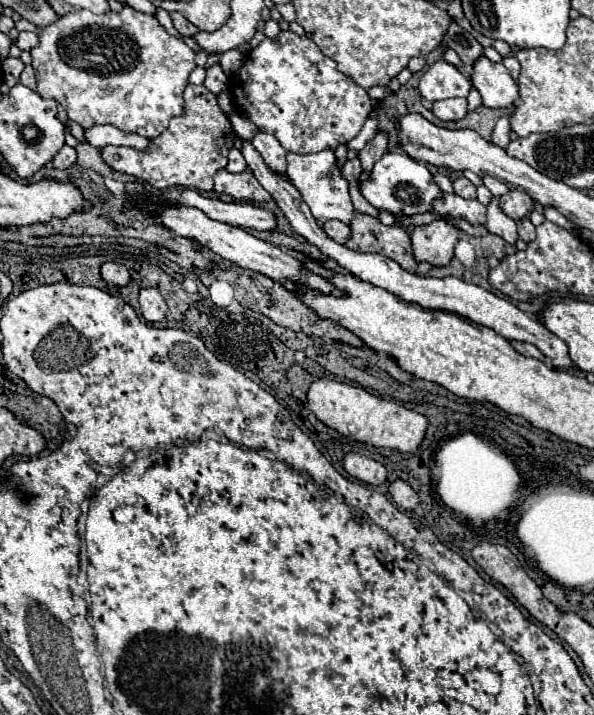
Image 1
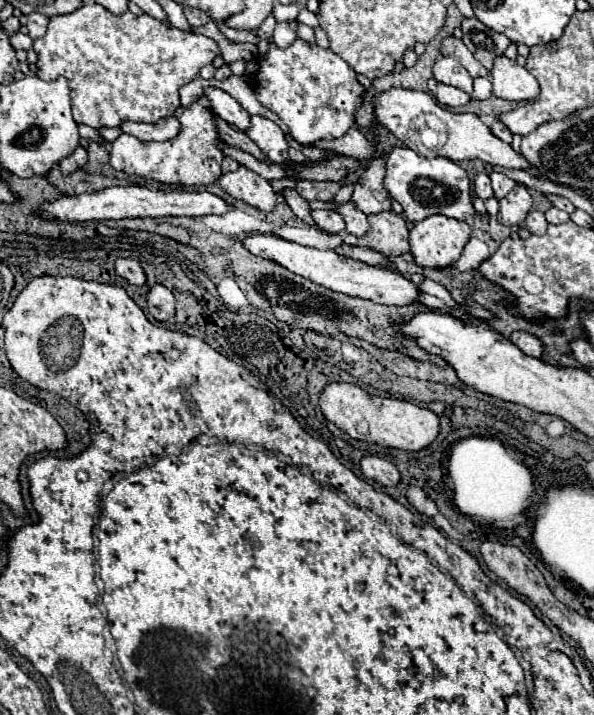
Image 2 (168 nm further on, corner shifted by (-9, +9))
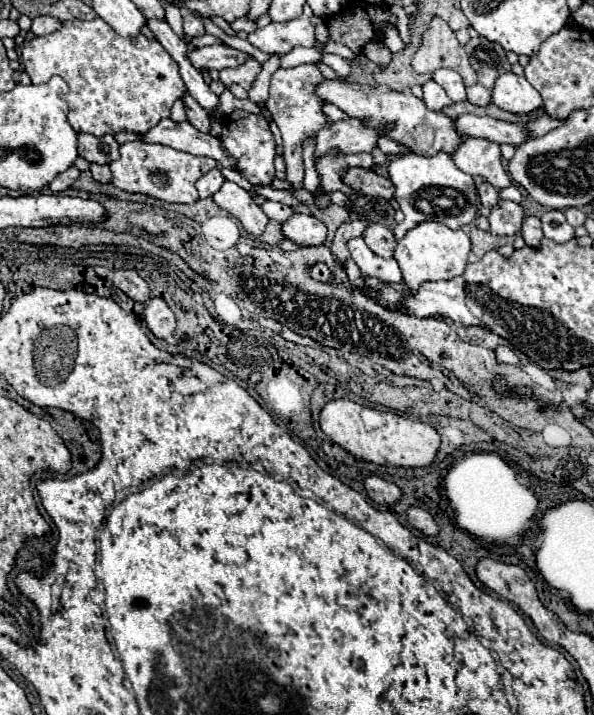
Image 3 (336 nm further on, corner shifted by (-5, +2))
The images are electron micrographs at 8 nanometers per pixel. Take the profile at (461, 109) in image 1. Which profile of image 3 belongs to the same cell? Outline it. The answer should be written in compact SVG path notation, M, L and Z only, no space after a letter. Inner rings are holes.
M427 81L423 85L423 101L431 111L441 111L447 105L453 105L453 101L447 97L445 89L441 85L437 85L435 81Z

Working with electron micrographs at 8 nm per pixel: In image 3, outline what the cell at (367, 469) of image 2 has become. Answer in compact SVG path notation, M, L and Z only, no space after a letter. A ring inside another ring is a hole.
M377 475L365 477L365 491L379 505L391 505L401 499L401 489L395 483L389 483Z

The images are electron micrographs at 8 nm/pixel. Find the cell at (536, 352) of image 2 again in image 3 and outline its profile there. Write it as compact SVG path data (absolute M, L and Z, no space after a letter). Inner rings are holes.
M499 345L499 347L495 349L495 353L497 353L497 359L499 359L501 363L519 365L519 357L513 353L513 349L511 349L511 347L507 347L507 345Z

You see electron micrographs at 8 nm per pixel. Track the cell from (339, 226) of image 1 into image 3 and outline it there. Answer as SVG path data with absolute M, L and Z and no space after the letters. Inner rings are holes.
M293 215L283 223L283 235L299 245L323 245L327 227L313 215Z

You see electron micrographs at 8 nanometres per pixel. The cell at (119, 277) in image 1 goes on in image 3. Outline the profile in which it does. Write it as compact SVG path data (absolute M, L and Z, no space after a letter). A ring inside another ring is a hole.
M119 269L113 275L113 283L115 287L119 287L125 295L129 295L133 301L145 303L149 299L149 285L145 283L145 279L133 271L133 269Z

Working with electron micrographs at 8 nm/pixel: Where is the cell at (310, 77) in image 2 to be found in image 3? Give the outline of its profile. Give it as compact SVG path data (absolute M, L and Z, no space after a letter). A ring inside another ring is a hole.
M315 63L307 65L297 65L291 69L279 67L273 77L271 77L271 87L269 87L269 99L265 107L269 109L273 123L279 127L281 137L283 137L283 159L287 165L287 181L293 185L293 189L299 189L303 185L303 143L309 137L317 137L317 133L323 127L329 127L329 119L323 113L323 99L315 93L315 89L325 81L323 73Z

